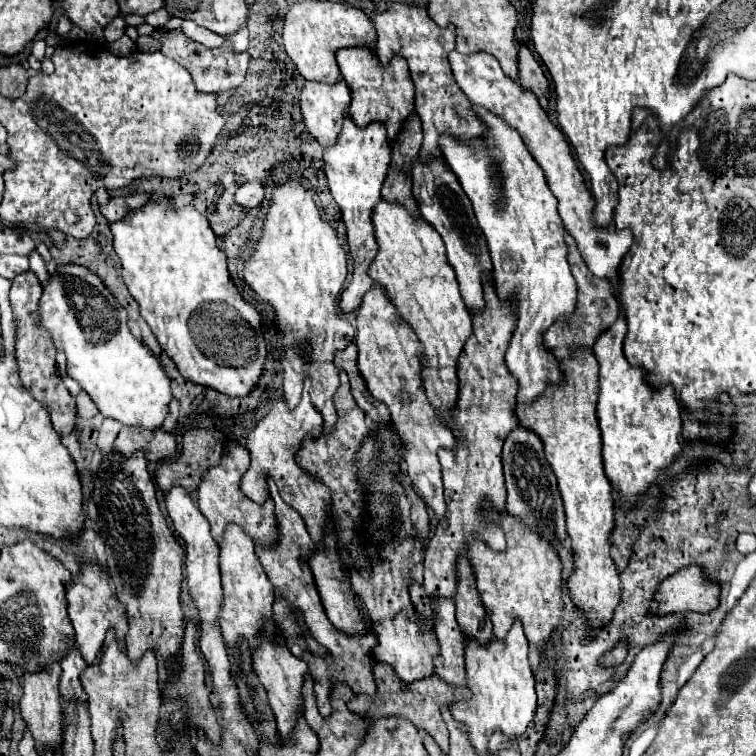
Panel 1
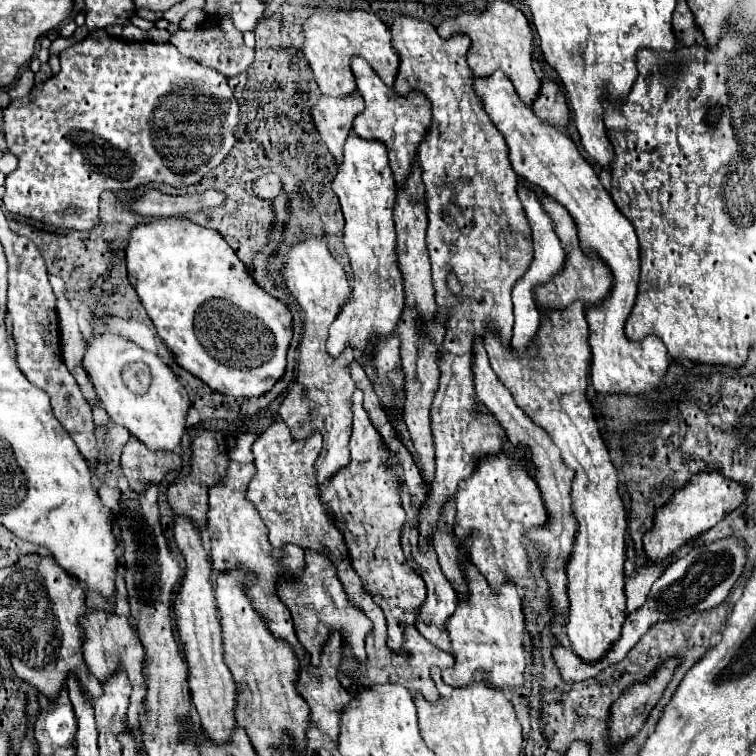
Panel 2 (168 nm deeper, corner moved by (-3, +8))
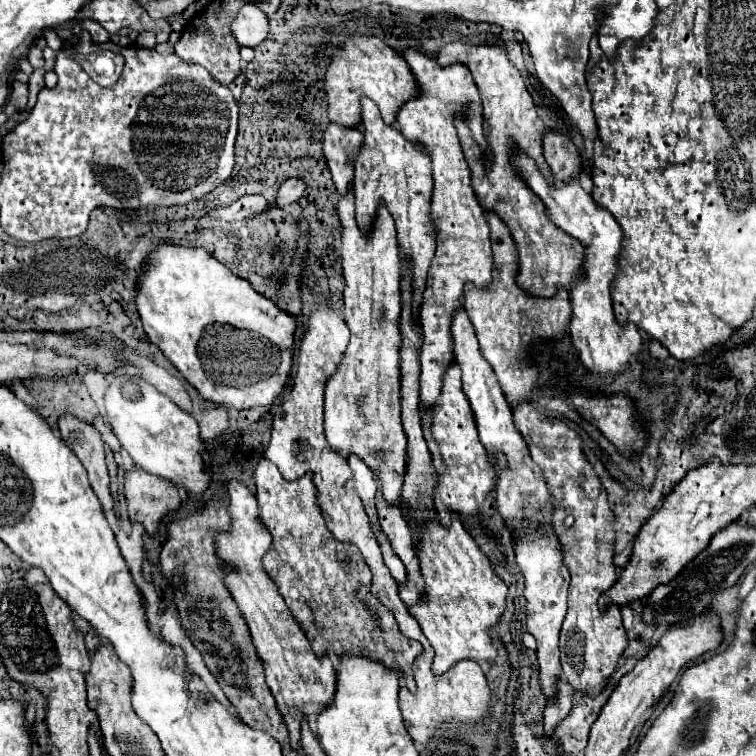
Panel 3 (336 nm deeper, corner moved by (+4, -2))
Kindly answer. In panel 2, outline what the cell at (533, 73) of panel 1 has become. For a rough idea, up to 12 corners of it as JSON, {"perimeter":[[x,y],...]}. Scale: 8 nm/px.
{"perimeter":[[545,76],[531,108],[547,124],[567,126],[567,100]]}

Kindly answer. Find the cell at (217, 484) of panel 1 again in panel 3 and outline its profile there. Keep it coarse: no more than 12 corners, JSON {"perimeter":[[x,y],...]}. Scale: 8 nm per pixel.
{"perimeter":[[227,489],[232,530],[218,554],[264,660],[266,684],[300,748],[300,718],[336,690],[262,566],[272,538],[254,494]]}

